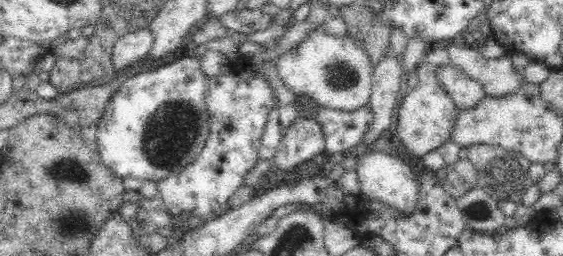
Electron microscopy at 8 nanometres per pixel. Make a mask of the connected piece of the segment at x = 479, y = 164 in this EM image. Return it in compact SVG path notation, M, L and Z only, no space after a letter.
M472 144L467 147L468 160L477 172L477 185L494 200L520 203L528 188L534 185L529 177L530 161L520 153L500 146Z

